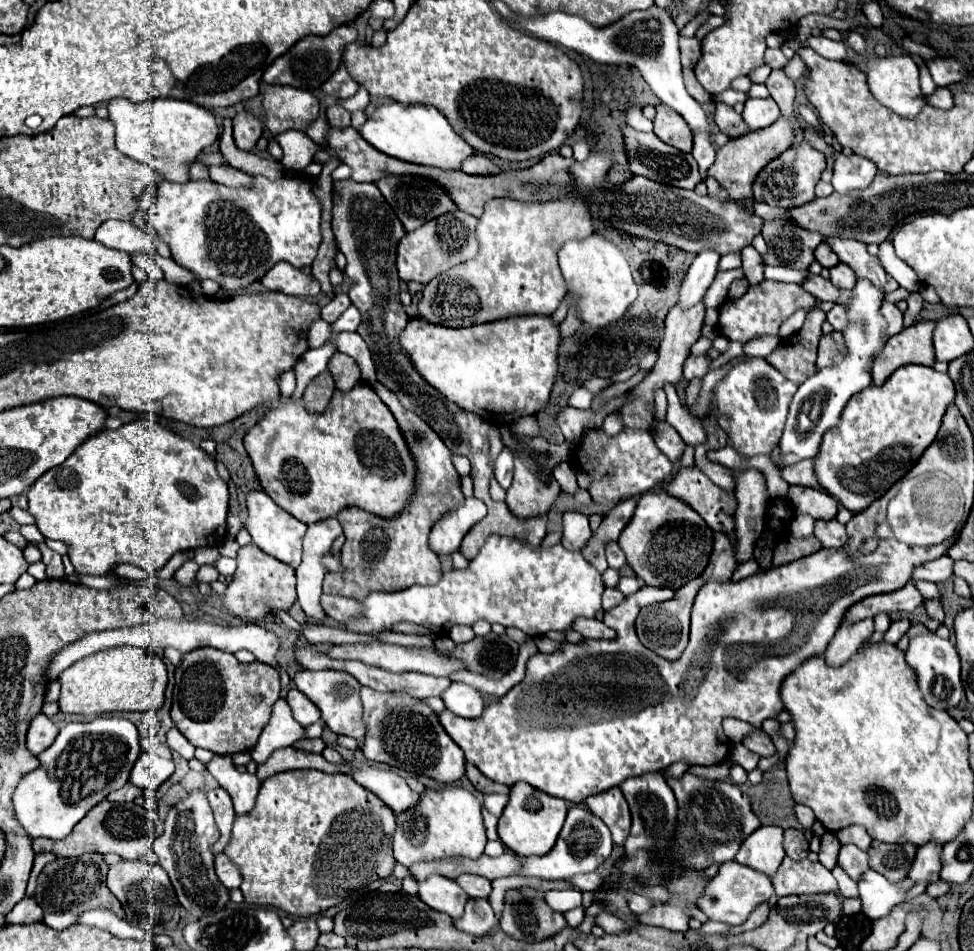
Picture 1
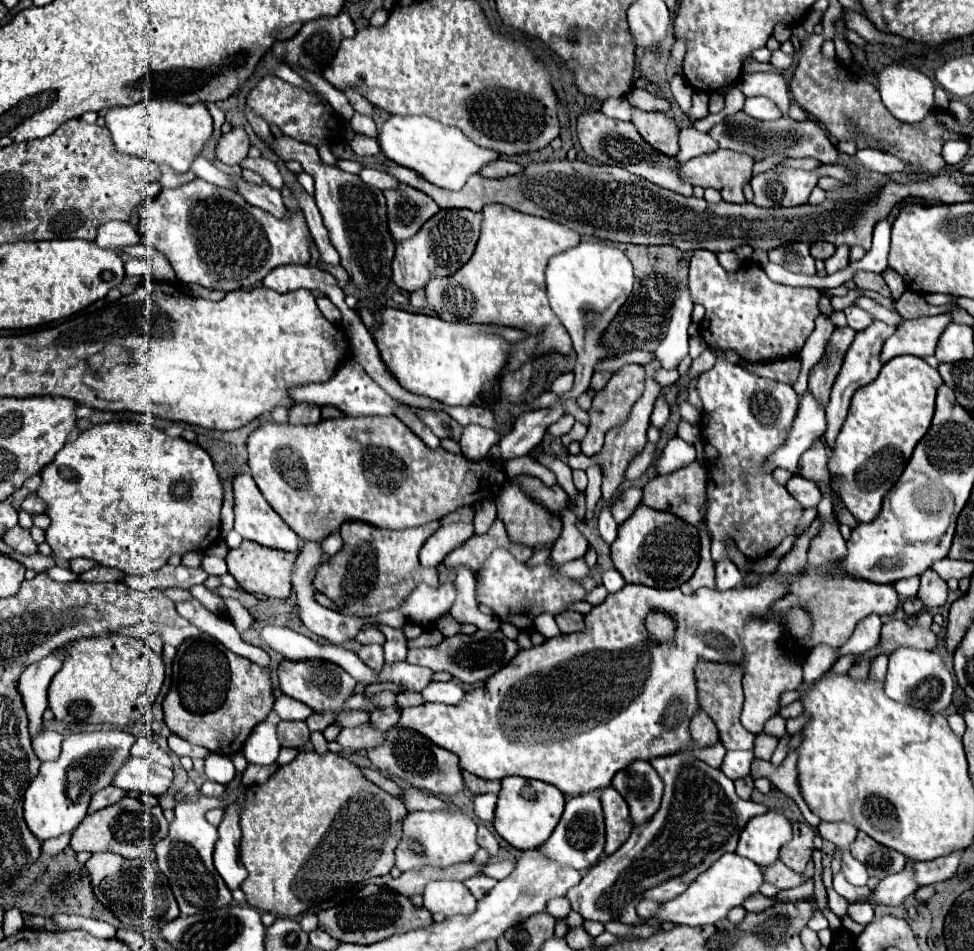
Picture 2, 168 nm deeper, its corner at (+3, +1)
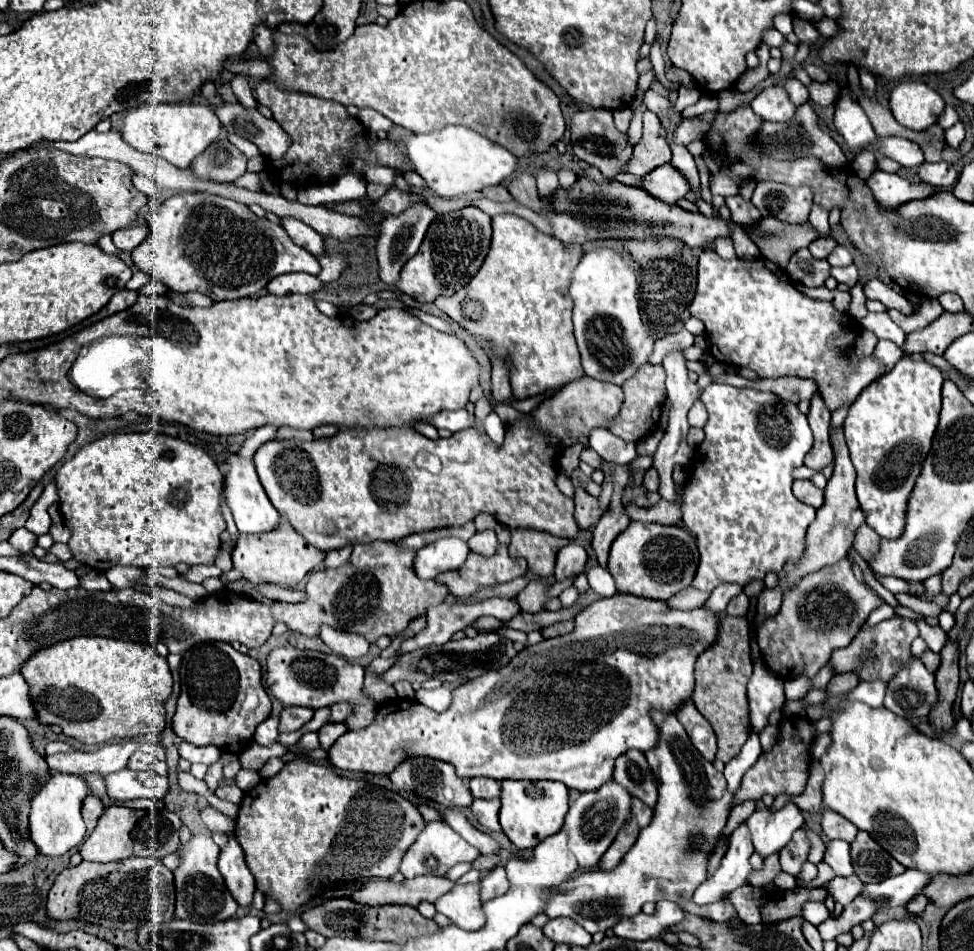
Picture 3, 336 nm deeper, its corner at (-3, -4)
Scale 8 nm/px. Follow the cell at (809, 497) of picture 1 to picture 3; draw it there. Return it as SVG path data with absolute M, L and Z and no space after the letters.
M795 480L793 482L793 494L801 502L805 502L813 508L819 508L823 504L823 490L819 490L811 480Z

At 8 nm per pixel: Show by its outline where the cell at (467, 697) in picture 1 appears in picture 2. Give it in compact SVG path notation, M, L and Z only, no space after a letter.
M447 681L447 683L437 683L429 685L429 689L423 689L421 695L429 703L445 703L445 705L459 705L465 697L465 689L457 681Z

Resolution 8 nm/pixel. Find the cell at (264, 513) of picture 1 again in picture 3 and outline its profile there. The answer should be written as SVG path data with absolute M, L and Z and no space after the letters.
M229 454L225 462L229 466L229 472L225 474L225 482L223 482L225 502L233 514L233 520L237 524L239 532L241 534L263 534L267 530L273 530L279 524L279 512L269 502L259 478L257 478L253 460L247 460L239 454Z

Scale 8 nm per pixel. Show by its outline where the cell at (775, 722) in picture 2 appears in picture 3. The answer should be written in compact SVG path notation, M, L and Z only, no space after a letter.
M797 678L797 680L787 680L785 682L785 696L787 698L803 698L809 692L809 678Z

